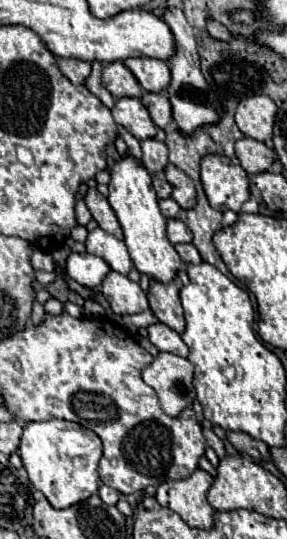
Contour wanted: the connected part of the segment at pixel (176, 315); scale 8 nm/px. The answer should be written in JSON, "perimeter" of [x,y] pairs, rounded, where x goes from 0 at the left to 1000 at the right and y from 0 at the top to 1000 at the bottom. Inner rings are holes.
{"perimeter":[[[634,499],[592,525],[537,525],[530,518],[516,544],[509,544],[537,584],[620,618],[641,614],[641,577],[634,577],[620,544],[648,525],[655,525],[655,510]]]}

